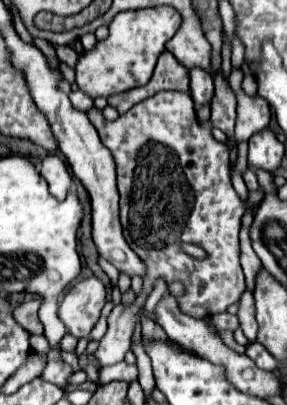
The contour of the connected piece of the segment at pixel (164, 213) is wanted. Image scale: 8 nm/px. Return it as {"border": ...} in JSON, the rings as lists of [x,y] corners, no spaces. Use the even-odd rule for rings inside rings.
{"border":[[[156,94],[132,106],[128,114],[122,114],[114,122],[106,120],[102,110],[94,106],[86,114],[98,130],[102,144],[114,156],[124,238],[148,270],[144,294],[130,308],[120,304],[108,316],[108,332],[94,352],[94,358],[104,368],[122,362],[130,350],[136,318],[156,278],[164,278],[166,282],[180,280],[184,284],[186,294],[178,298],[178,306],[194,318],[226,312],[230,304],[240,300],[246,290],[238,262],[238,232],[244,204],[230,182],[228,148],[216,142],[208,128],[198,124],[190,94]],[[182,242],[202,246],[208,258],[188,258],[180,250]]]}

